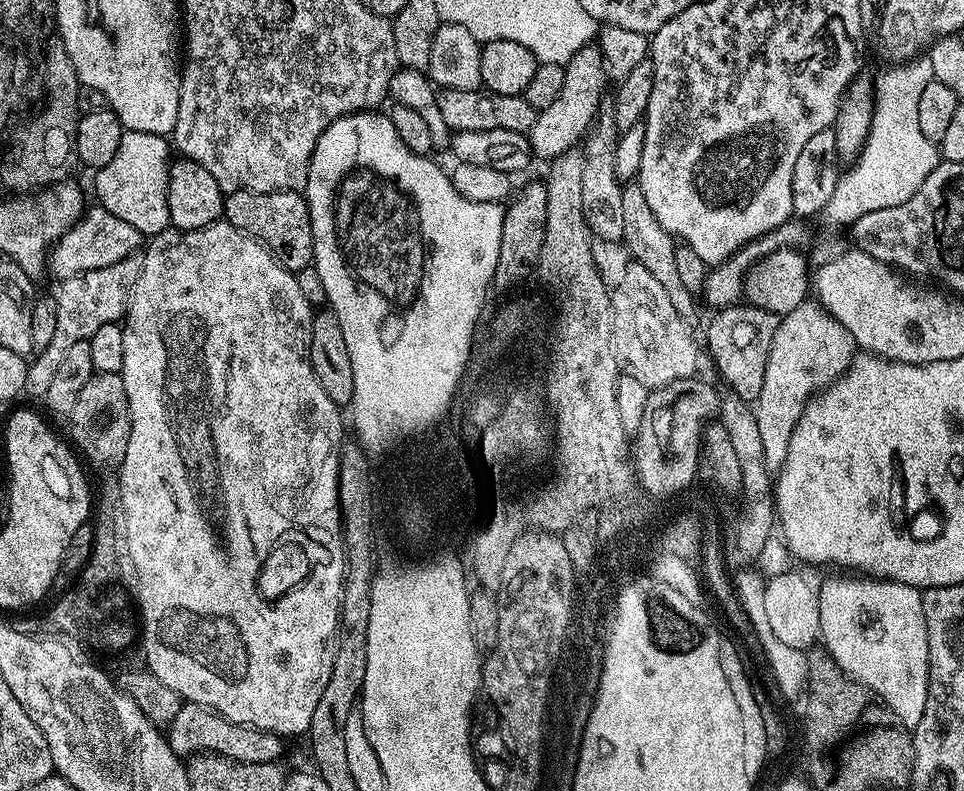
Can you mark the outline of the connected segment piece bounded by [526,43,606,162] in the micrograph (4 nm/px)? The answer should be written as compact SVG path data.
M595 43L587 44L564 65L562 91L558 93L558 98L554 98L554 102L550 102L550 106L537 111L534 126L526 133L528 143L532 145L533 157L540 159L541 156L545 162L551 162L557 156L571 151L579 140L581 143L601 111L600 99L604 96L604 84L603 54Z

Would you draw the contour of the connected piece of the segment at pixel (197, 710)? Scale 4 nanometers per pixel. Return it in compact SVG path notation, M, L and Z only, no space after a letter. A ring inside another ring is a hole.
M181 703L178 714L174 714L172 723L167 725L168 745L181 758L187 758L201 750L216 752L219 756L228 756L231 760L247 764L274 764L284 752L285 741L275 732L264 732L261 728L249 728L247 724L231 724L222 714L213 708L201 704Z

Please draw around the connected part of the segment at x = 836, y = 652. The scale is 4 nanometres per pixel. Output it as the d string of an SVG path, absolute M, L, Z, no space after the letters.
M852 574L840 575L844 576L832 576L818 588L822 647L838 662L843 672L865 684L879 697L883 707L898 714L900 721L909 730L914 730L918 722L922 722L928 697L928 631L921 589L893 580L857 578Z

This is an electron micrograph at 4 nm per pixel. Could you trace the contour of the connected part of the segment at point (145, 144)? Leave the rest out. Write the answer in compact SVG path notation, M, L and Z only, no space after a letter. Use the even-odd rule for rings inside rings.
M124 131L122 142L114 158L106 166L95 169L96 196L99 207L105 208L114 218L122 218L134 230L146 238L165 232L170 227L170 206L168 205L168 165L170 144L158 134Z

